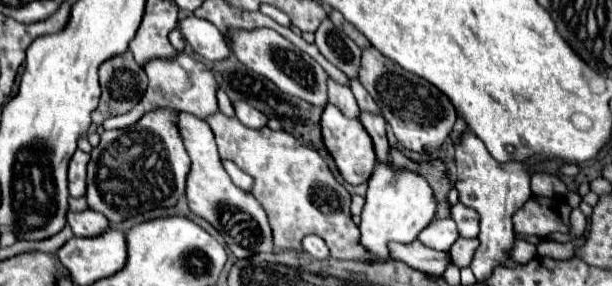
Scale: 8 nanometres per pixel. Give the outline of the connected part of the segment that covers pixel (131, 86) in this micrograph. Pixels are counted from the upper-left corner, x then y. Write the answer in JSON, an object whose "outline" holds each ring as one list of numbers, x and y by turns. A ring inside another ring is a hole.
{"outline":[[127,50,113,60,107,60,101,66,99,82,103,88,101,102,93,112,93,122,99,126,103,120,129,112,147,90,147,74,133,60,133,54]]}

